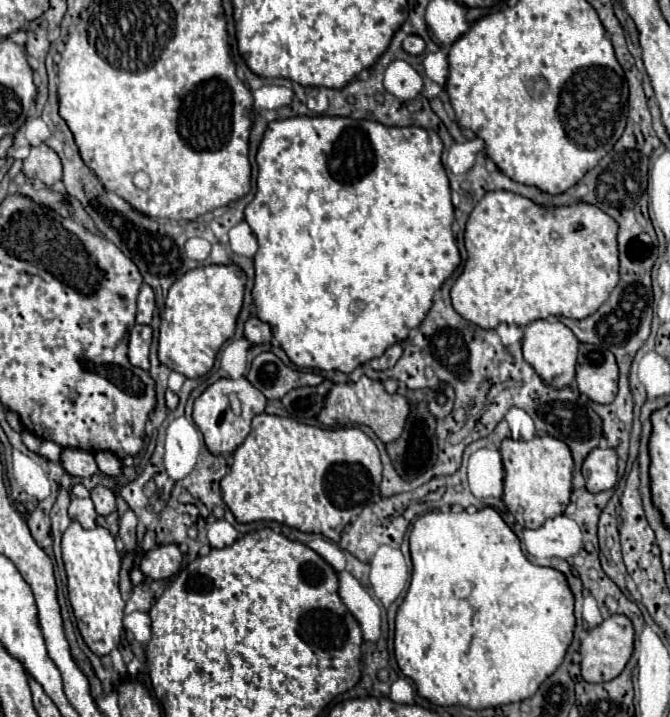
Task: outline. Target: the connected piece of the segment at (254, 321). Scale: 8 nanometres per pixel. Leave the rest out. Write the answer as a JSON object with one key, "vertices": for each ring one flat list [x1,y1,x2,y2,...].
{"vertices":[[249,317,245,323,245,339,255,345,269,343,271,341,271,327,257,317]]}

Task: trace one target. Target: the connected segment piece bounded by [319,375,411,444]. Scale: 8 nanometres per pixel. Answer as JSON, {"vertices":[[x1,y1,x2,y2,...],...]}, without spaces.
{"vertices":[[361,377,357,383,345,383,345,385,333,385,325,399,325,407,319,413,321,423,327,427,343,427,343,425,369,425,375,435,387,444,387,441,393,441,391,435,399,435,403,431,403,425,407,423,411,403,399,393,389,395,385,387,379,381,371,381,369,377]]}

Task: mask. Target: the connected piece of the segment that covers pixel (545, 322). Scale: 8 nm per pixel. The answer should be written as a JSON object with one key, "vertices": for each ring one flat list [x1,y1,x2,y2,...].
{"vertices":[[537,319,525,327,523,357,529,365,533,365,533,369,543,377,543,381,553,385,555,389,561,389,561,387,567,387,573,383,577,347,579,347,579,339,573,335,573,331,569,327,565,327,557,319]]}

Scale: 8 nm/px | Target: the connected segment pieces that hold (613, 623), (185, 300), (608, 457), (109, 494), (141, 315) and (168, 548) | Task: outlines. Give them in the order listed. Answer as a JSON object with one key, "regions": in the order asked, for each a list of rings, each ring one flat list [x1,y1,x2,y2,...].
{"regions":[[[611,615,609,619,605,619,601,625,597,625,595,629,589,631,589,635,581,641,581,675,585,681,589,683,603,683,609,679,615,679,623,667,627,665,631,653,633,653,633,623,629,617,625,615]],[[207,265,181,275,167,293,159,327,159,361,185,377,205,375,221,345,233,337,247,275,237,265]],[[593,449,583,463,583,477,591,493,601,493,617,483,617,453,613,449]],[[99,485,99,487,91,489,91,499,93,499,95,511,97,511,99,515,109,515,109,513,113,513,113,511,117,509,117,505,115,505,115,495,113,495,113,491,111,491,109,487]],[[143,285,137,297,136,323,149,325,155,311,155,295,149,285]],[[155,545,141,561,141,573,151,579,167,579,181,567,183,555,177,545]]]}

